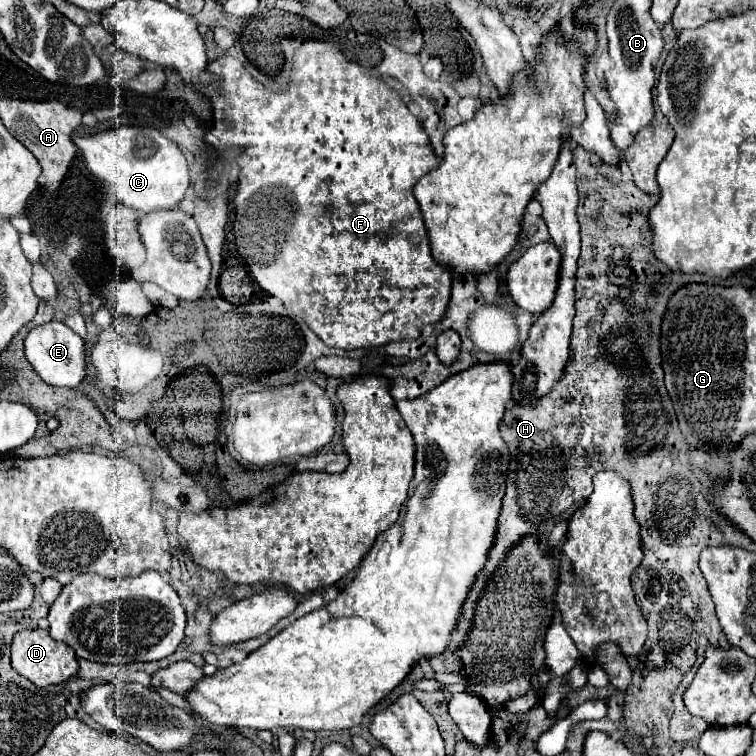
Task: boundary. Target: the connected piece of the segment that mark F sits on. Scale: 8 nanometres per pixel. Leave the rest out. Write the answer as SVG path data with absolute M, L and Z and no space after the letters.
M304 41L304 43L300 45L300 49L298 49L296 55L294 55L292 85L290 85L284 93L272 93L272 91L264 89L258 81L254 81L254 77L244 69L244 65L242 65L238 59L230 57L230 55L222 55L222 57L218 57L216 61L212 61L210 67L208 67L208 71L214 71L214 73L222 75L222 81L220 81L216 87L214 87L214 85L208 87L208 91L206 91L206 97L210 97L212 107L214 107L214 127L206 133L204 139L206 139L214 149L218 149L218 151L226 151L226 149L234 149L234 147L242 149L242 153L238 155L240 179L238 179L238 189L236 189L236 195L234 195L234 209L236 209L236 217L234 217L234 233L236 233L236 247L238 247L238 253L240 253L242 259L246 261L246 265L248 265L248 269L250 269L250 275L260 283L260 287L266 289L270 295L278 297L278 299L284 303L284 307L286 307L288 311L292 311L292 313L296 313L298 317L302 317L304 323L306 323L306 325L308 325L308 327L310 327L310 329L312 329L312 331L314 331L314 333L316 333L328 347L338 347L338 349L360 349L360 347L368 347L368 349L370 349L370 347L380 347L380 345L386 345L386 343L392 343L392 341L418 339L420 333L422 333L422 327L424 327L424 325L434 325L434 323L438 323L438 321L442 319L442 315L446 313L446 307L448 307L448 301L450 301L452 275L450 275L450 271L444 271L442 265L436 265L436 261L432 261L432 253L430 253L430 245L428 245L428 239L426 239L424 221L422 221L422 217L420 217L420 209L418 209L416 199L414 199L414 195L412 195L412 187L414 187L414 183L416 183L422 175L426 175L428 171L432 171L434 167L438 167L438 159L436 159L436 155L434 155L434 151L432 151L432 147L430 147L430 139L428 139L426 131L420 127L418 119L408 111L408 107L400 101L398 93L392 91L386 83L382 83L382 81L374 75L374 69L368 69L368 67L362 67L362 65L358 65L358 63L350 63L350 61L346 61L344 55L342 55L336 47L332 47L330 43L324 43L324 41Z

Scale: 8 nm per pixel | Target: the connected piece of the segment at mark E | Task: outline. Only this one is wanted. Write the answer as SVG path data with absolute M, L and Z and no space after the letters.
M50 321L34 327L24 343L24 351L34 371L54 387L78 387L84 379L84 341L62 321Z

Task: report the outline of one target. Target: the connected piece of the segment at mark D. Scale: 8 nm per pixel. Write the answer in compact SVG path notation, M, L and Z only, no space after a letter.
M46 629L20 631L14 635L14 639L12 639L12 667L20 675L24 675L32 683L36 683L38 687L58 685L78 673L78 661L76 661L76 655L72 653L72 649L64 643L54 641Z

